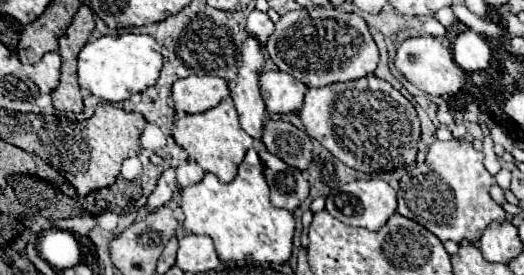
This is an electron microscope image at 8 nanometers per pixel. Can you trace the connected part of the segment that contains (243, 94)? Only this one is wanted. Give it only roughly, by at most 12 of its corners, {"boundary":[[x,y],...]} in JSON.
{"boundary":[[256,35],[242,43],[232,99],[242,129],[260,139],[266,107],[258,77],[264,51]]}

